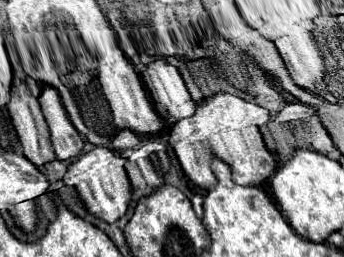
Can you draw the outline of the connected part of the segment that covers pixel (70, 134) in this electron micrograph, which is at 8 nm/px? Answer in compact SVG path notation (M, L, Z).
M43 84L43 92L39 96L39 102L41 102L43 116L45 116L49 130L51 130L51 144L55 148L57 158L59 160L77 158L83 150L83 138L75 130L75 126L71 124L65 108L61 104L59 92L53 86Z

